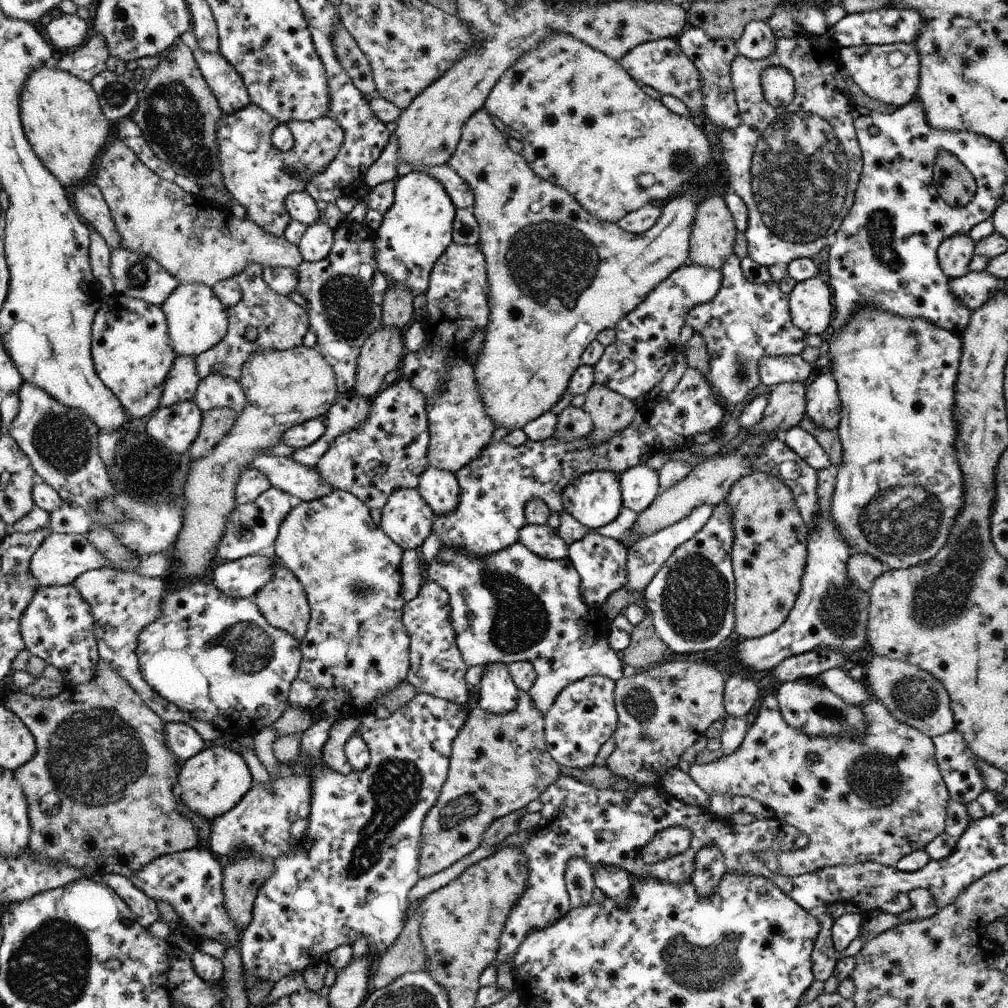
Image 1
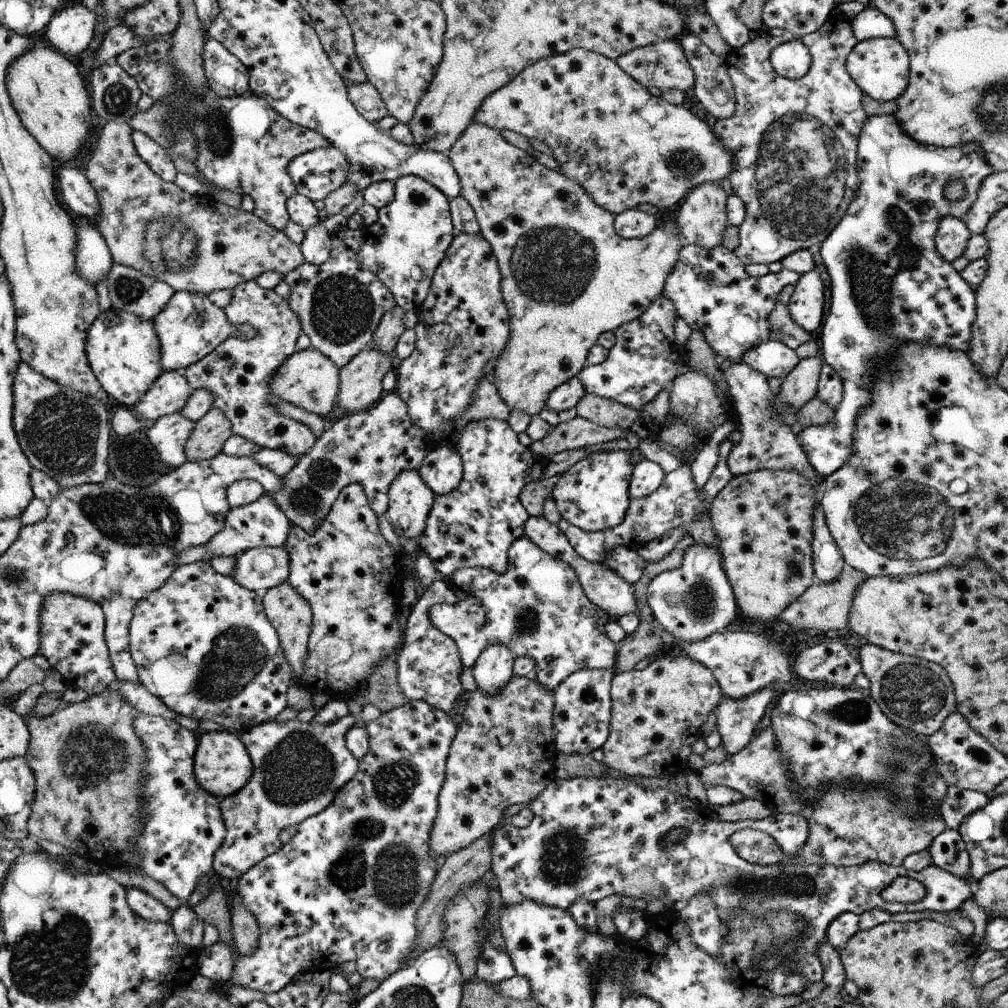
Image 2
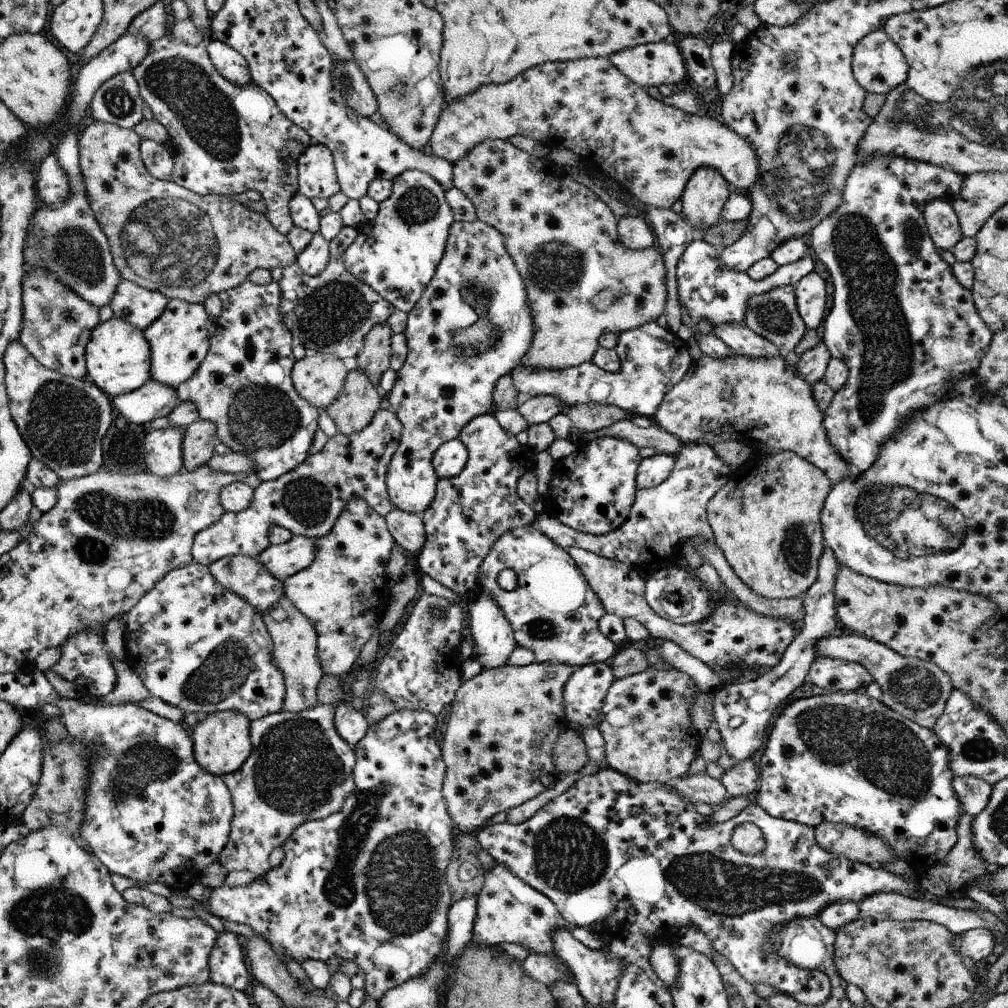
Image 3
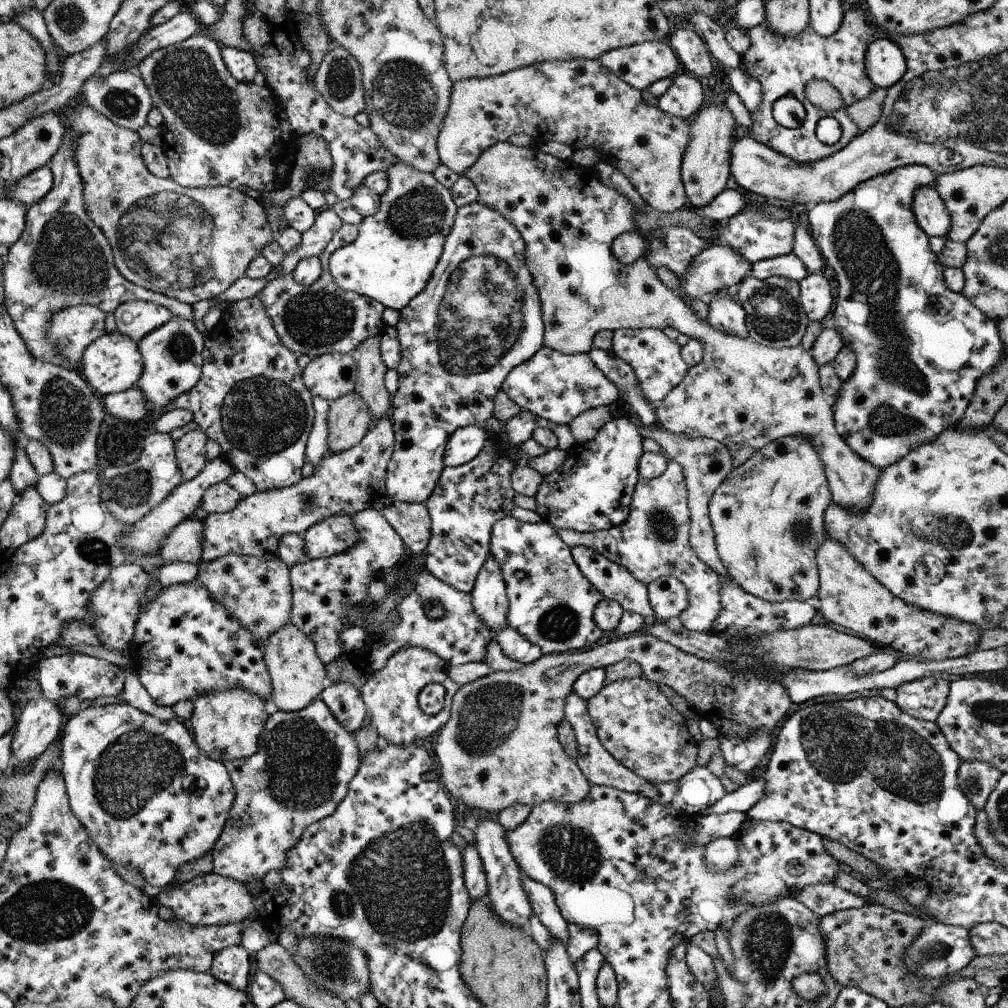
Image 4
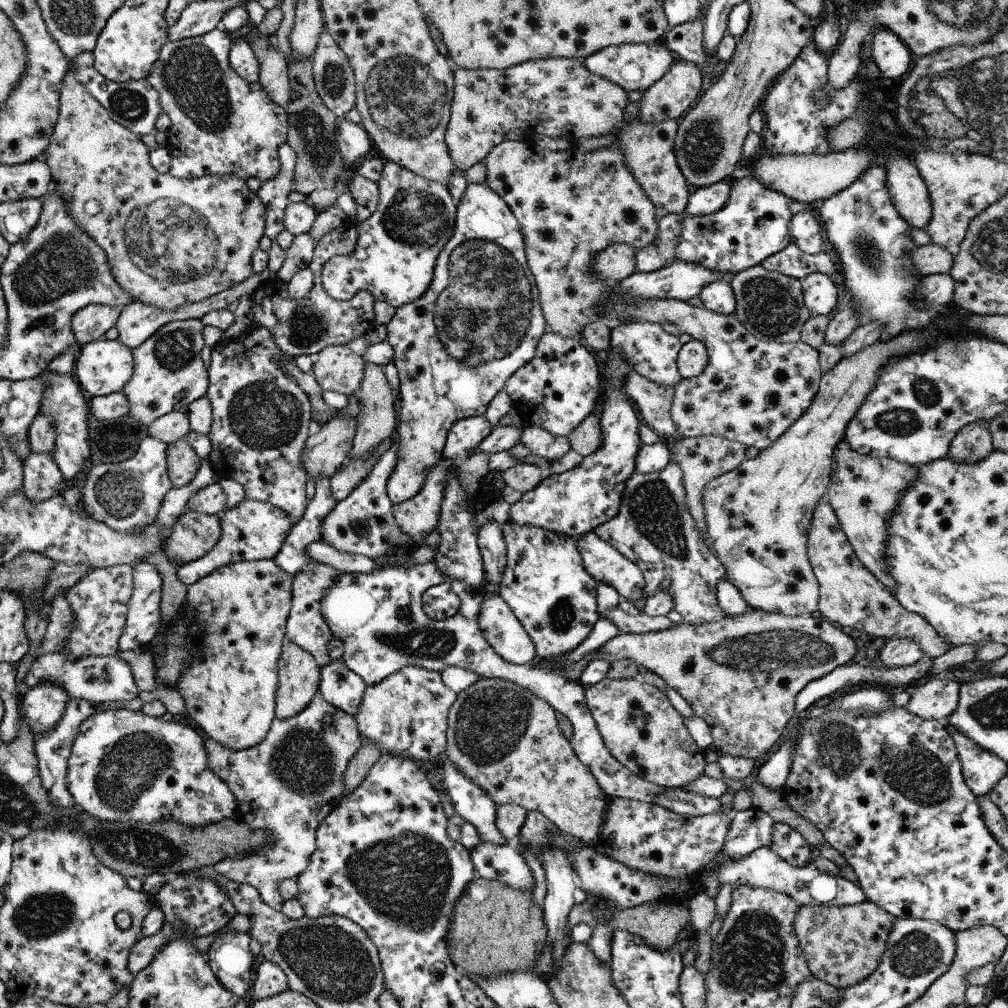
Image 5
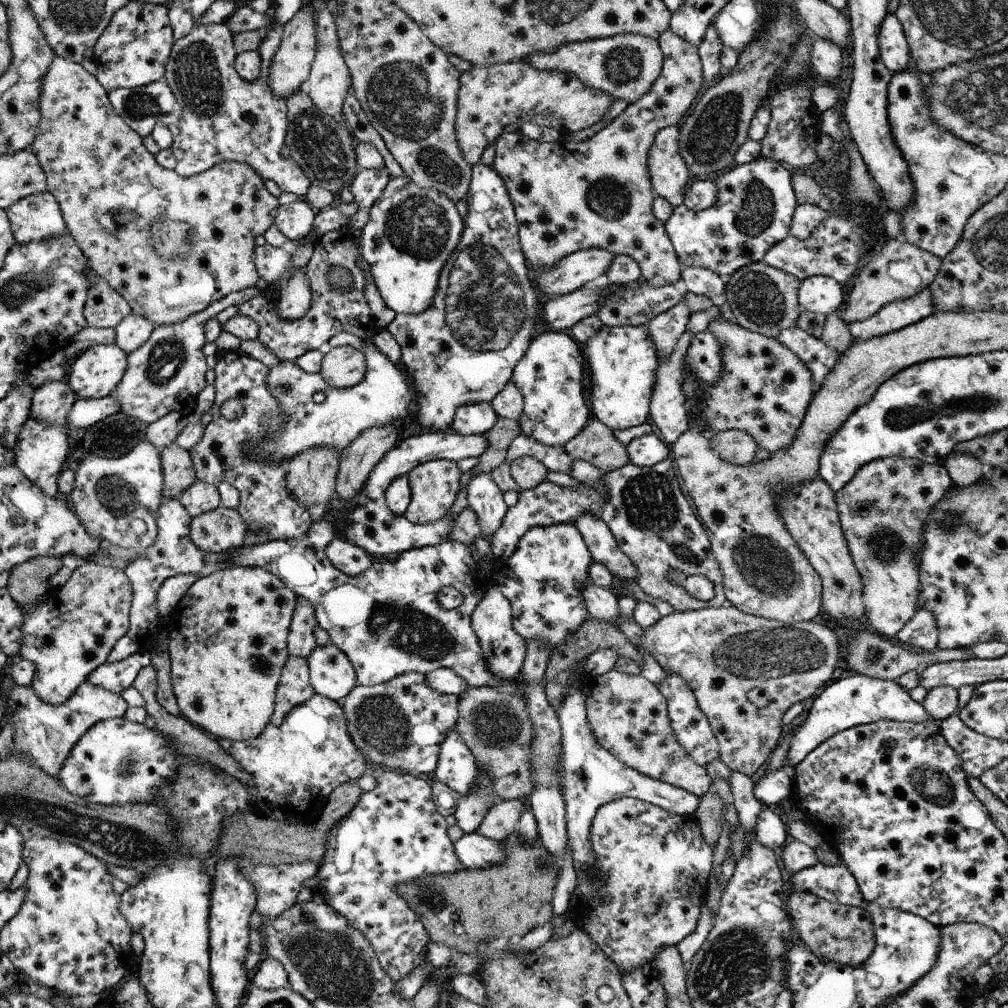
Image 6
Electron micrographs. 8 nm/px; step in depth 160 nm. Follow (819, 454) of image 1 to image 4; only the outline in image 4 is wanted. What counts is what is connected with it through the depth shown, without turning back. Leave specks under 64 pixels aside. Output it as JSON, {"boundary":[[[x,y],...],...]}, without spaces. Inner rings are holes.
{"boundary":[[[908,165],[898,167],[856,185],[854,190],[835,201],[824,201],[810,206],[810,212],[808,213],[809,232],[824,256],[824,262],[832,266],[834,272],[837,273],[836,306],[828,323],[836,326],[835,329],[846,340],[846,344],[856,357],[854,372],[841,384],[841,390],[834,398],[835,427],[846,440],[847,445],[857,455],[880,469],[897,463],[910,450],[920,445],[930,444],[936,437],[939,437],[944,429],[959,424],[967,406],[970,405],[979,378],[988,374],[994,368],[994,365],[997,365],[1005,357],[1004,345],[997,327],[998,322],[988,318],[962,293],[954,292],[946,286],[944,273],[947,270],[938,260],[937,254],[930,249],[928,244],[929,236],[919,227],[913,213],[912,203],[915,192],[922,187],[934,187],[936,179],[937,172],[927,166]]]}

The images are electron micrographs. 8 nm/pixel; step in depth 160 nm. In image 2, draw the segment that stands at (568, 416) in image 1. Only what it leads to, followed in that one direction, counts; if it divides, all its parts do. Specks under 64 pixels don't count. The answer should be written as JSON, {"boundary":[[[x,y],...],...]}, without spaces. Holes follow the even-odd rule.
{"boundary":[[[577,415],[568,422],[560,421],[558,425],[551,427],[551,431],[542,440],[534,441],[530,448],[536,455],[547,459],[563,450],[586,448],[623,437],[624,431],[598,426]]]}

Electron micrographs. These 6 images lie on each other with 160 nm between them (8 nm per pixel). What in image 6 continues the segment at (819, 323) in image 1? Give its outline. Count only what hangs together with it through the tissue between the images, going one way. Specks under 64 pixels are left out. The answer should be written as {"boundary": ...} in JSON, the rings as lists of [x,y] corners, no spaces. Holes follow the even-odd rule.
{"boundary":[[[812,275],[801,281],[798,289],[799,304],[806,311],[827,316],[842,308],[844,292],[835,278],[826,275]]]}

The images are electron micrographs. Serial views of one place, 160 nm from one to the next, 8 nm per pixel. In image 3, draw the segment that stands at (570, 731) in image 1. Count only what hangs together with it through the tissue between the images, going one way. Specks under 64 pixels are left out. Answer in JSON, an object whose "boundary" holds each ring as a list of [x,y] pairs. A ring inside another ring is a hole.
{"boundary":[[[609,662],[592,663],[574,670],[570,680],[566,682],[563,694],[568,728],[572,728],[576,732],[588,727],[597,728],[599,722],[603,720],[603,702],[606,700],[608,689],[614,684],[615,679],[614,671],[611,669]]]}

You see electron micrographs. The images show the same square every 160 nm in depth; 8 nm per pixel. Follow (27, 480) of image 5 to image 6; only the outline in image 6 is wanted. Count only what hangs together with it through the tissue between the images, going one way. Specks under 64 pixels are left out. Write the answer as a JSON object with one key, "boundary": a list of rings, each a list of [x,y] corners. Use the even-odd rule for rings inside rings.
{"boundary":[[[29,416],[21,427],[19,441],[15,448],[15,465],[37,486],[45,495],[58,494],[58,474],[68,456],[68,437],[64,427],[49,427],[47,423],[39,423]]]}

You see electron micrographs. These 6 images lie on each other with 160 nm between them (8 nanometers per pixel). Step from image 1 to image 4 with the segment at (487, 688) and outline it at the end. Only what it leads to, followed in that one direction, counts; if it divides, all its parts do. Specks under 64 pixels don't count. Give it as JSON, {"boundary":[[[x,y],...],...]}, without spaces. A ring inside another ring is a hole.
{"boundary":[[[492,556],[480,569],[475,588],[470,593],[475,612],[492,631],[492,636],[509,624],[507,590],[500,565]]]}

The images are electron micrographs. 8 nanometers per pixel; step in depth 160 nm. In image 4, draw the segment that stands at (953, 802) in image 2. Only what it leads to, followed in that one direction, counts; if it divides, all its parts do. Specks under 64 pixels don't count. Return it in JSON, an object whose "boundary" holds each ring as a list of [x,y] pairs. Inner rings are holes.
{"boundary":[[[962,761],[958,769],[958,786],[977,811],[986,804],[991,790],[1003,774],[984,761]]]}

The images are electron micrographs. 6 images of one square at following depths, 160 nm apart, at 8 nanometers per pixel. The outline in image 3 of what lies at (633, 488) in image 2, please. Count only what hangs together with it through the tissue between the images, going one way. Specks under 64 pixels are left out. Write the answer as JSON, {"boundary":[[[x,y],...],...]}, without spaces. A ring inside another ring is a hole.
{"boundary":[[[664,453],[643,459],[638,470],[638,489],[651,489],[662,484],[675,468],[675,462],[673,455]]]}

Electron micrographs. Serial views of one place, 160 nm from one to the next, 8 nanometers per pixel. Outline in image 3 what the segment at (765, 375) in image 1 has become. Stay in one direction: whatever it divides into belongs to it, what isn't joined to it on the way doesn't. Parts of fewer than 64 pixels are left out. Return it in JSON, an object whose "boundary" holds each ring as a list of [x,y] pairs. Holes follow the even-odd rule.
{"boundary":[[[726,323],[714,328],[713,333],[736,355],[744,355],[751,359],[771,359],[781,356],[781,352],[773,342],[756,334],[744,326],[744,323]]]}

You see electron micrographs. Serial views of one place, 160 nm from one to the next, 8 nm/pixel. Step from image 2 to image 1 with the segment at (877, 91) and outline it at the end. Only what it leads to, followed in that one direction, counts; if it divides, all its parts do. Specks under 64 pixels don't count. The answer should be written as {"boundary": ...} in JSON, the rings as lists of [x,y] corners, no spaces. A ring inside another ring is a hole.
{"boundary":[[[915,43],[841,47],[839,55],[850,80],[856,83],[860,90],[870,98],[899,107],[907,105],[916,98],[921,64]]]}

